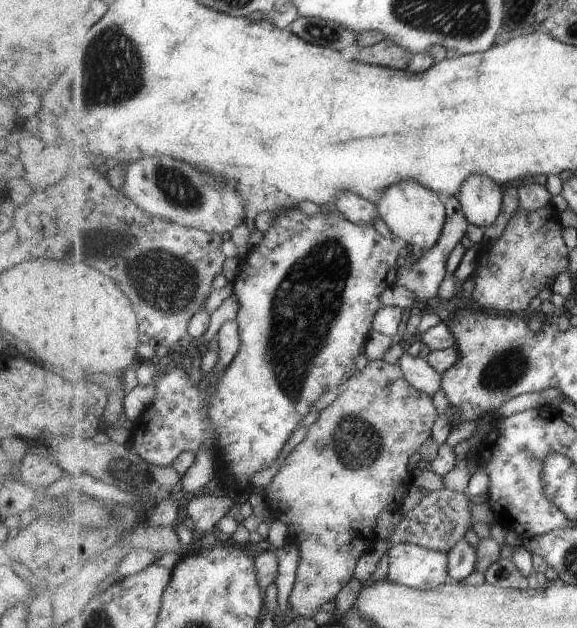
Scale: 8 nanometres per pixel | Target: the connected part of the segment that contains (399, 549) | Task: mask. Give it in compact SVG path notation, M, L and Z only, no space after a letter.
M398 543L387 552L390 558L388 580L392 584L402 584L418 590L432 590L450 580L449 552L432 550L414 543Z

